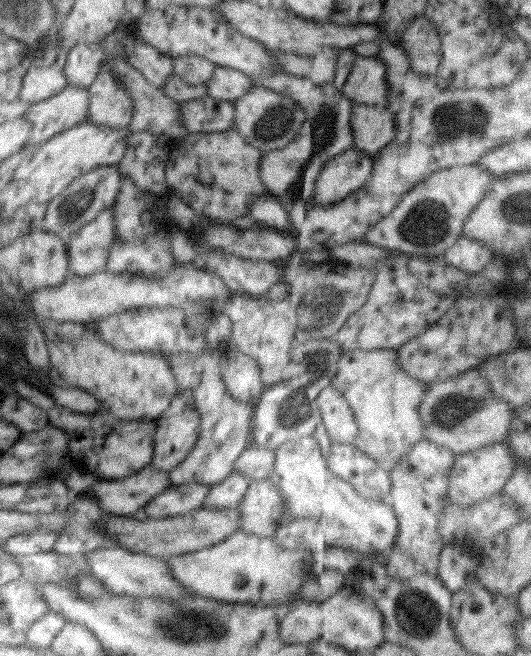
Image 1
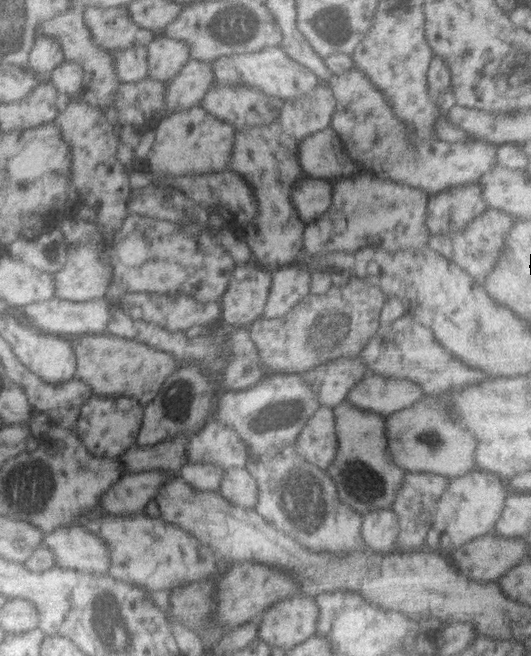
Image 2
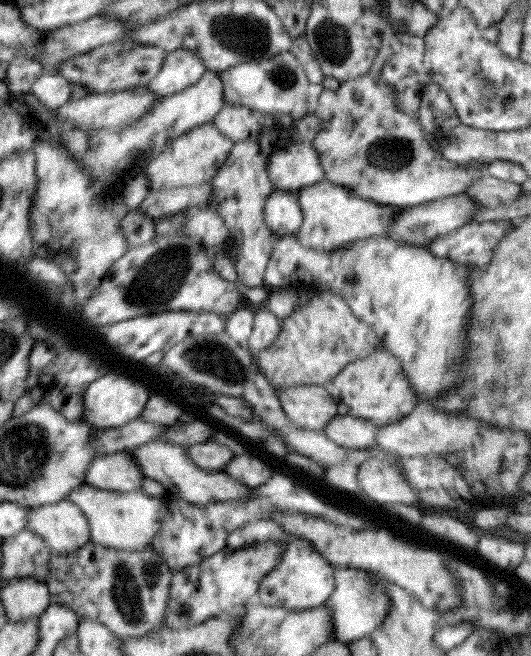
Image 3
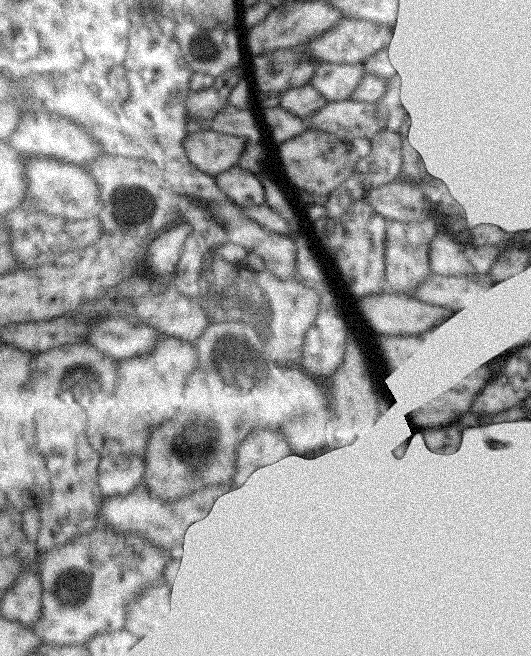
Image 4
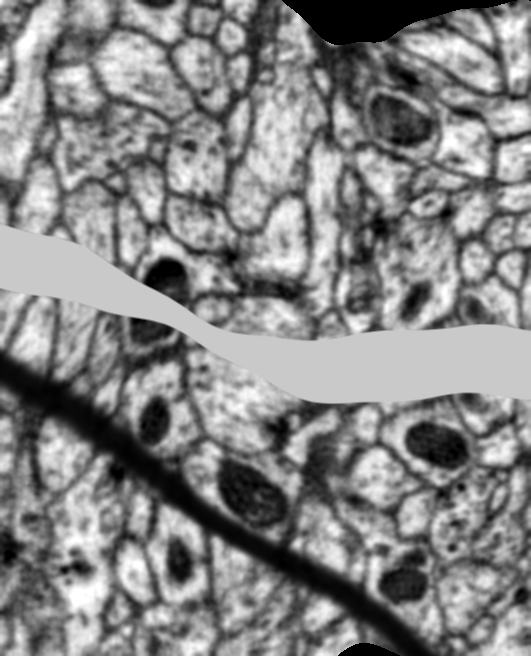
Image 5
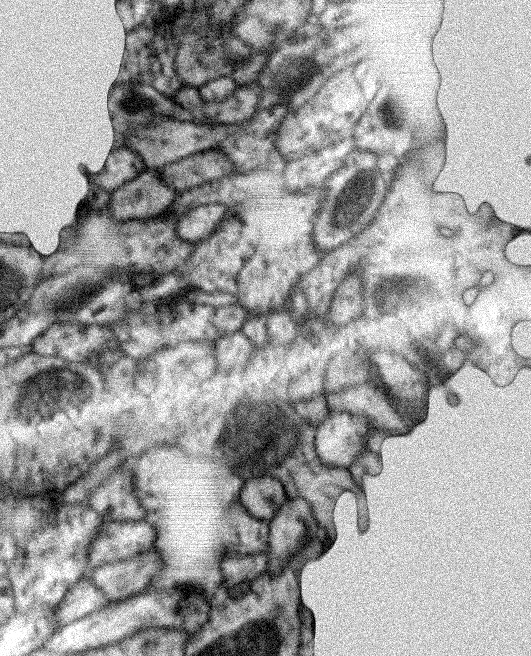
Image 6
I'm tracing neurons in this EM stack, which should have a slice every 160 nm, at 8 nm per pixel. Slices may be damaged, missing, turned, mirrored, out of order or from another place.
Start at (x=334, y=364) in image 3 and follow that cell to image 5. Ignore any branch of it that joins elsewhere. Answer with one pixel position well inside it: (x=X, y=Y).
(x=239, y=386)

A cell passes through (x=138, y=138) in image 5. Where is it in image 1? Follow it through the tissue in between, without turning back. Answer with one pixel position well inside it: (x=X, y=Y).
(x=81, y=537)

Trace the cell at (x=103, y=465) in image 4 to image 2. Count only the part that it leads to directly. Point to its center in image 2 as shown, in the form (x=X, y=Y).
(x=380, y=526)

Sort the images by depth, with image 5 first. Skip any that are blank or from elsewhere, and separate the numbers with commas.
5, 1, 4, 2, 3, 6

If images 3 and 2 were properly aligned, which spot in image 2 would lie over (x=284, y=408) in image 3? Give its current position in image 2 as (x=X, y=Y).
(x=290, y=381)

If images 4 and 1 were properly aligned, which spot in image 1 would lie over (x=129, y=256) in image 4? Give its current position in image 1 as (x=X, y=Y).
(x=429, y=279)

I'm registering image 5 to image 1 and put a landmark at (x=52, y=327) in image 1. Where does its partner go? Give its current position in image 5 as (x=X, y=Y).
(x=302, y=97)

